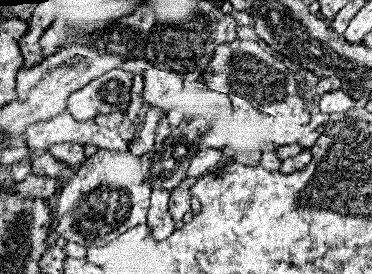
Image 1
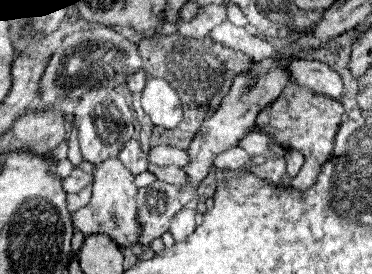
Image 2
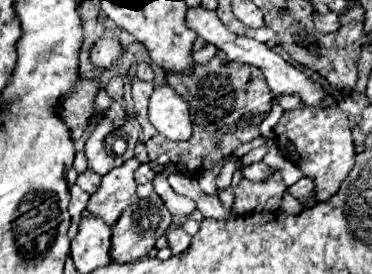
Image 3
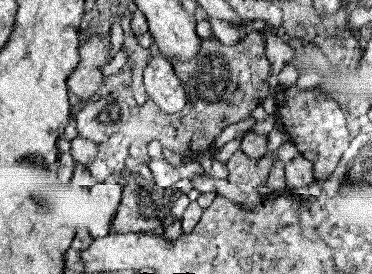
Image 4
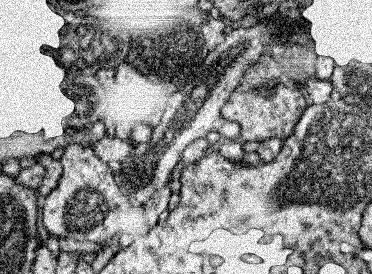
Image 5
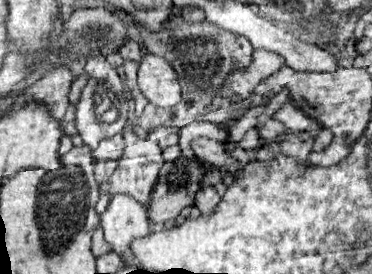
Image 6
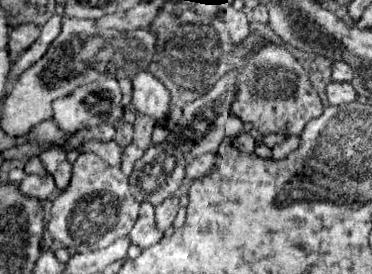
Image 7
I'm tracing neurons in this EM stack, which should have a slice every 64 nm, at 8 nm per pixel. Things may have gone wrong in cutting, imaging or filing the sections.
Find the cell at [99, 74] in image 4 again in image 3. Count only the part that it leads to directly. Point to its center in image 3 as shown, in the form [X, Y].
[78, 111]

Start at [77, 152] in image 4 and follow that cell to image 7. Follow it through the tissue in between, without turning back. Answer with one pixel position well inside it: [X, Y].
[41, 186]

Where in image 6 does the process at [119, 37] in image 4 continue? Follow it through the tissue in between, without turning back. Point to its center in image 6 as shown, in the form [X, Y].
[105, 93]

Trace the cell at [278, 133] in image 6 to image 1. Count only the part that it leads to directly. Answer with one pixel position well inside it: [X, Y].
[206, 161]

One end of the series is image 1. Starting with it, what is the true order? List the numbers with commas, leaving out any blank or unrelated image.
1, 7, 5, 2, 6, 3, 4

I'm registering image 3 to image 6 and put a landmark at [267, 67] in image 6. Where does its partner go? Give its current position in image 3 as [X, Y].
[279, 103]

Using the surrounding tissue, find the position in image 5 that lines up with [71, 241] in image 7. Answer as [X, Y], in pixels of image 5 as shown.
[63, 236]

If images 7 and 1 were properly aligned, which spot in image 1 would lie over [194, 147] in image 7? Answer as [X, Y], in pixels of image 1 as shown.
[206, 140]

